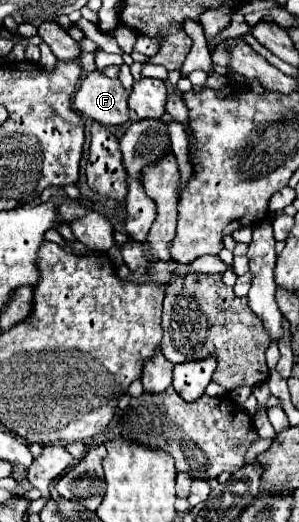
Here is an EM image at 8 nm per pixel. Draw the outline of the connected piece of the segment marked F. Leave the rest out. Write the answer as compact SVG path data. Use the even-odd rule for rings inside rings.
M94 70L80 80L80 86L74 94L74 108L86 118L108 124L128 122L128 94L122 88L120 80L110 80L104 72Z

